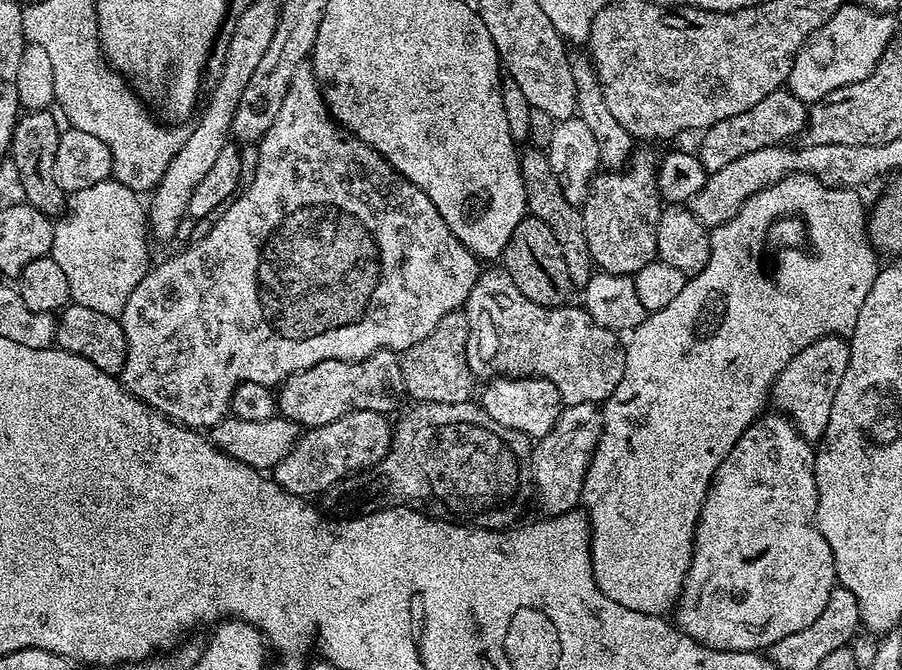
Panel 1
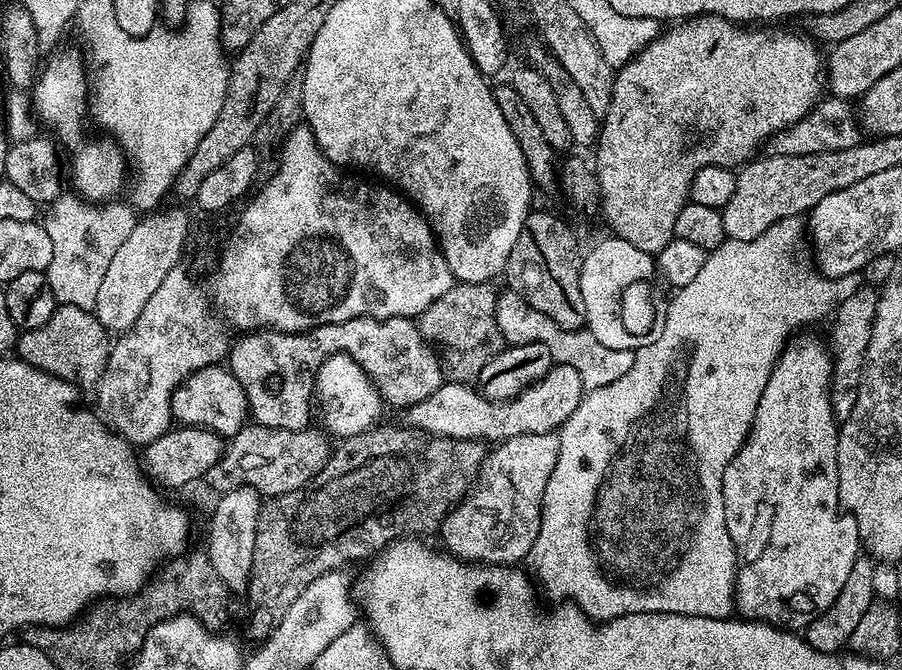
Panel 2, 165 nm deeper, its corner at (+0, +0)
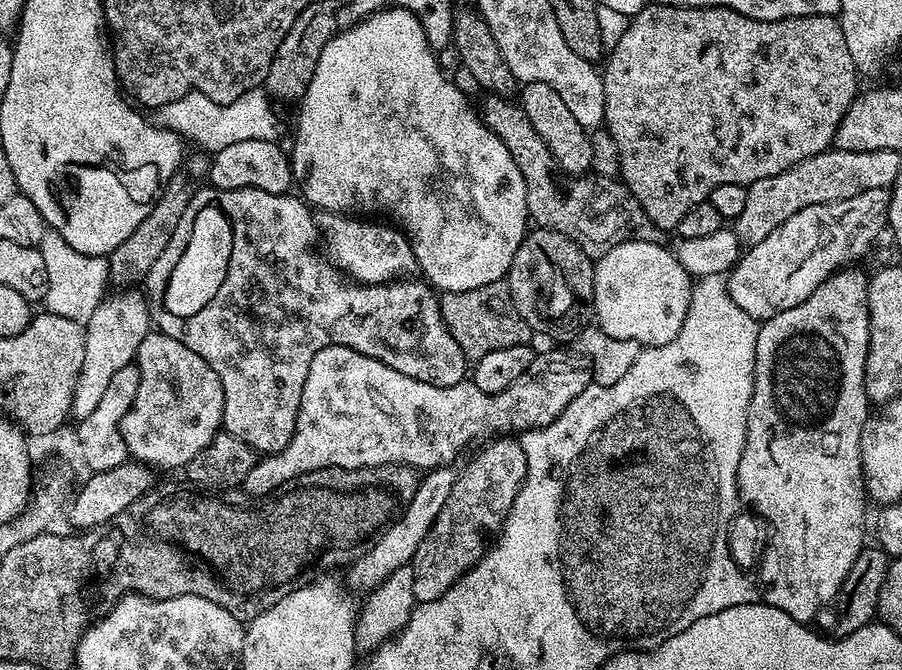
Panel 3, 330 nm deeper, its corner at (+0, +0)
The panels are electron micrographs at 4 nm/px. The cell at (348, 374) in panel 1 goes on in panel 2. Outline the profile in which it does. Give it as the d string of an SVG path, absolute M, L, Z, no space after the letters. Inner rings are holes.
M359 316L346 322L327 324L308 332L274 332L252 330L228 349L226 367L246 390L246 402L251 419L262 426L278 430L305 430L308 415L314 412L316 372L334 354L346 354L362 366L372 379L385 405L401 410L413 408L422 398L430 398L446 377L440 367L436 349L422 338L415 319L399 316L375 320Z

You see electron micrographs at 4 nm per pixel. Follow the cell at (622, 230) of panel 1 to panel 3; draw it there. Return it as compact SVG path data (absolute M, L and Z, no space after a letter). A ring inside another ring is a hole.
M654 2L631 17L626 34L622 34L622 38L618 38L618 42L611 45L607 60L608 65L602 68L606 98L603 127L618 146L619 179L630 190L630 194L638 198L650 222L665 230L675 230L678 222L682 222L686 210L690 210L690 206L695 204L705 203L708 195L718 190L718 186L747 186L762 178L774 178L774 174L782 174L814 154L829 151L833 147L836 131L846 110L850 110L858 95L858 69L846 47L846 34L842 34L842 26L836 16L791 16L781 20L755 20L729 8L679 8L666 2Z

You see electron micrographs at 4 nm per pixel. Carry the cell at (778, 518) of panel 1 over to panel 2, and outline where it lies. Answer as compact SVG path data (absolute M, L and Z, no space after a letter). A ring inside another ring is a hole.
M804 330L793 335L784 345L774 370L766 382L766 390L762 390L762 398L758 398L758 410L754 414L754 422L750 426L743 446L734 454L730 466L726 466L726 474L722 474L722 498L726 510L726 526L730 530L730 538L736 547L736 590L734 608L743 619L758 620L762 624L773 624L776 628L803 630L814 618L818 618L838 598L842 585L850 575L854 562L861 559L862 541L858 522L853 516L845 514L840 506L838 494L838 421L832 409L832 354L829 345L820 336L811 336L811 331Z

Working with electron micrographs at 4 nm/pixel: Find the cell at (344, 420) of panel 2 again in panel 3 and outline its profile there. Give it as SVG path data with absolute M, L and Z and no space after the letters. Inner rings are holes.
M341 344L326 346L322 350L318 350L318 354L314 354L314 362L310 362L310 370L306 373L306 386L302 386L302 402L296 410L296 425L290 442L280 452L264 454L257 459L256 464L250 470L250 474L246 474L242 485L243 491L246 490L250 495L256 496L252 498L270 496L286 482L290 482L307 472L317 472L323 468L373 468L387 464L406 464L409 468L417 470L443 468L456 462L452 460L458 459L460 451L463 448L470 447L475 440L481 439L480 441L483 441L485 438L492 438L497 434L523 434L529 432L531 428L546 426L550 422L554 422L554 418L558 418L558 414L562 414L566 410L566 406L570 406L570 402L574 402L574 398L578 398L578 394L582 394L582 390L586 390L594 380L593 365L589 364L588 359L583 354L576 350L563 352L560 348L563 347L556 346L553 352L544 352L541 356L540 353L533 355L526 374L514 378L514 382L510 382L510 386L506 386L506 390L495 392L495 394L486 394L486 390L478 390L478 386L471 382L461 382L454 386L434 386L430 382L418 382L418 378L410 378L406 374L394 370L394 366L386 366L386 362L378 362L378 358L370 358L350 346L342 346Z

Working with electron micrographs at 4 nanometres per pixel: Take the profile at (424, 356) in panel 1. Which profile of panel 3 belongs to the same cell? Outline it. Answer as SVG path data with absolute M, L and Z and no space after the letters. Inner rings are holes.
M507 279L490 282L486 286L474 286L474 290L458 290L457 292L440 292L438 299L442 318L454 334L454 342L462 346L462 354L475 362L486 358L490 350L502 350L506 346L527 344L533 339L532 327L518 314L508 289Z

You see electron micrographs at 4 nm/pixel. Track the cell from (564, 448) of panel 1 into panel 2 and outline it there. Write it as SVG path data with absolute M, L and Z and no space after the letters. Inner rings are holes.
M556 432L522 434L499 441L488 457L478 464L470 494L465 496L443 520L438 535L443 551L466 564L492 568L519 565L532 555L540 529L540 510L544 491L550 482L554 462L558 462L560 437Z

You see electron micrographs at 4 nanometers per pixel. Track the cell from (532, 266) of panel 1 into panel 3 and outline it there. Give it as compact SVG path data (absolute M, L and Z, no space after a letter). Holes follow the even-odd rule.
M539 226L525 232L506 279L514 306L533 333L564 342L560 340L573 339L589 327L594 316L594 260L566 234Z

